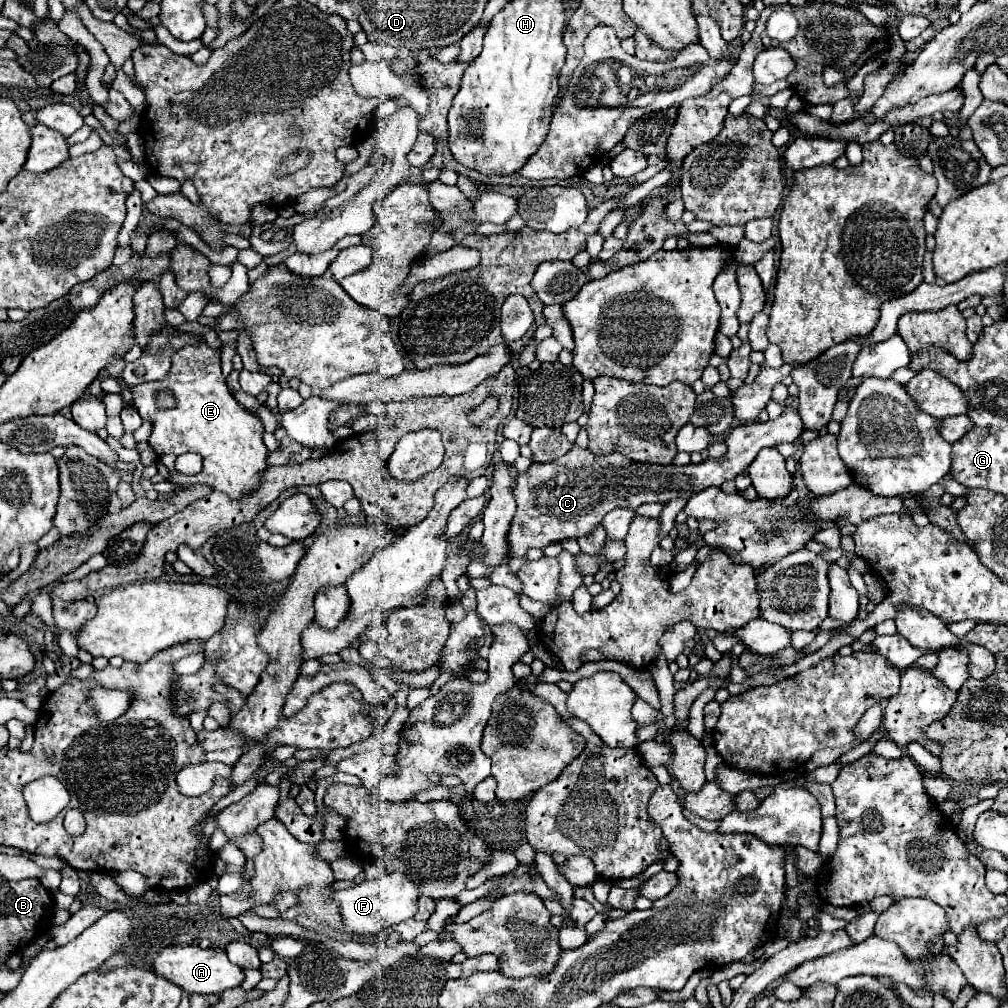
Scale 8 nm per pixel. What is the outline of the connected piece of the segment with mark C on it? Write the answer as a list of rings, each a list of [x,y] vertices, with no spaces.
[[[783,411],[777,419],[769,419],[767,423],[755,421],[755,423],[747,423],[747,425],[739,425],[735,427],[729,435],[727,435],[727,453],[723,459],[707,459],[699,465],[685,465],[685,467],[677,467],[677,465],[647,465],[647,463],[635,463],[631,459],[627,459],[625,455],[613,451],[607,455],[595,455],[589,449],[581,449],[577,445],[573,445],[573,449],[563,455],[561,459],[555,459],[553,463],[537,463],[533,461],[531,467],[525,473],[519,473],[515,479],[514,496],[516,499],[517,510],[515,519],[511,523],[509,529],[509,553],[511,557],[523,557],[527,553],[529,547],[537,547],[543,549],[549,543],[555,541],[563,541],[569,537],[583,537],[589,535],[589,531],[593,531],[593,527],[601,525],[601,519],[619,507],[627,507],[627,509],[637,509],[641,503],[653,503],[653,501],[661,501],[667,503],[671,499],[677,497],[685,497],[689,499],[691,495],[695,495],[697,491],[703,491],[707,487],[719,487],[723,481],[735,479],[741,471],[745,471],[749,467],[749,463],[757,457],[757,451],[765,449],[765,447],[775,447],[779,443],[793,443],[797,441],[797,437],[801,435],[801,415],[797,411]]]

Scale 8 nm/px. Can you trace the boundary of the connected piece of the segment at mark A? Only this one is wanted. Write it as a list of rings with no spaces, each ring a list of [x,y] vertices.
[[[169,945],[165,949],[161,949],[161,953],[157,955],[157,959],[153,961],[155,973],[165,977],[167,981],[175,983],[177,987],[185,989],[187,993],[223,993],[225,989],[237,987],[243,981],[243,969],[233,965],[227,959],[225,949],[201,949],[199,945]]]

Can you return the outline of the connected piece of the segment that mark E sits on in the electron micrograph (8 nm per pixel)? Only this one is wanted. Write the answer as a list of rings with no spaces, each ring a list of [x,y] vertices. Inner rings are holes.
[[[199,343],[197,347],[185,347],[173,355],[173,365],[163,381],[147,382],[133,387],[133,407],[143,419],[153,419],[153,435],[149,437],[149,445],[155,449],[159,463],[163,463],[171,479],[179,485],[207,485],[213,491],[225,493],[229,499],[239,501],[245,495],[251,495],[261,485],[261,475],[267,469],[267,447],[263,443],[263,425],[257,415],[247,411],[243,405],[239,405],[233,395],[227,389],[225,375],[221,373],[221,351],[213,351],[207,347],[207,343]],[[171,389],[177,397],[177,407],[161,411],[155,407],[155,391]],[[181,453],[199,453],[203,457],[203,469],[197,475],[183,475],[175,471],[175,459]]]

